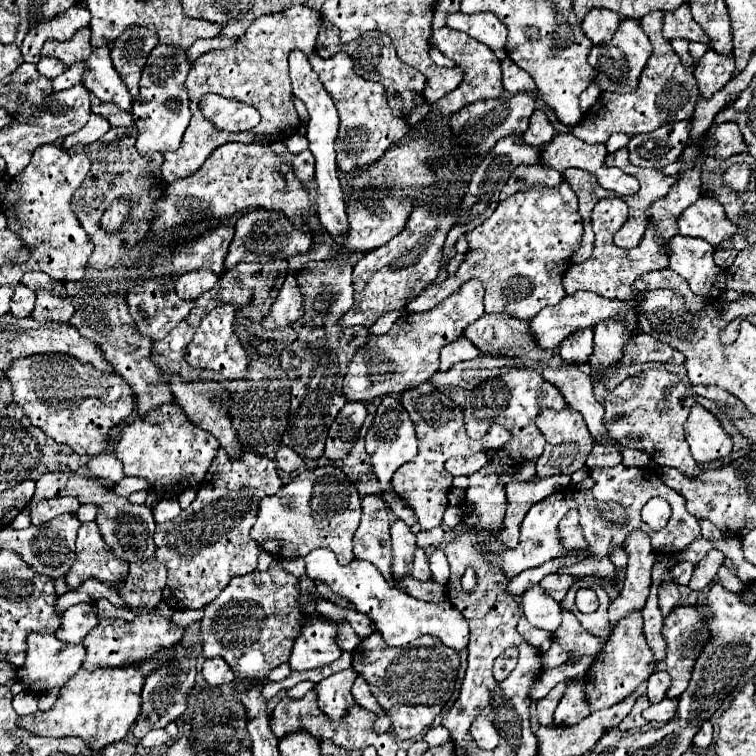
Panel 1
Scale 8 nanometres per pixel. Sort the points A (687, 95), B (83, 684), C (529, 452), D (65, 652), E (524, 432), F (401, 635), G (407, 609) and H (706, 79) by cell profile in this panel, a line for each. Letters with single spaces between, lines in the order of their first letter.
A
B
C E
D
F G
H

